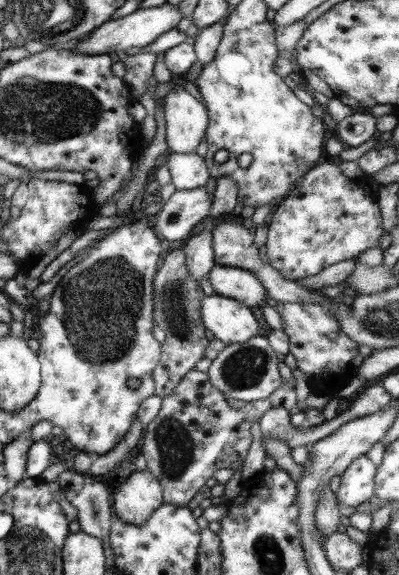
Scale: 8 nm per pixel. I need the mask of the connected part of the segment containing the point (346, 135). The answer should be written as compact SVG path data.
M368 112L352 113L335 125L337 139L345 148L358 147L377 136L375 118Z

